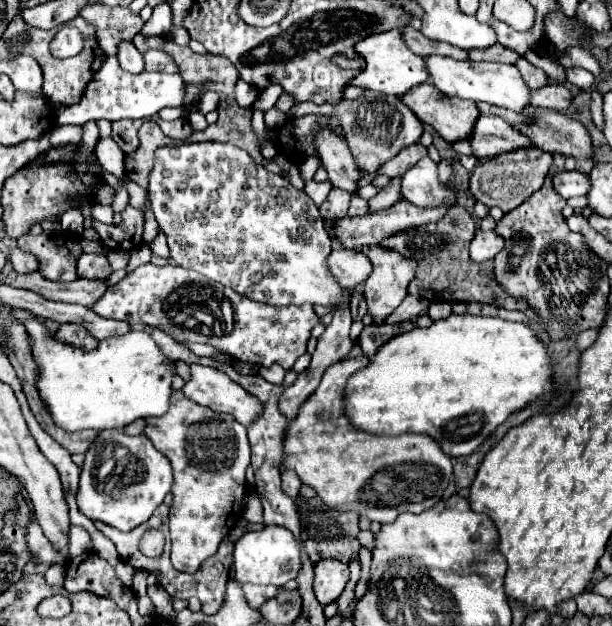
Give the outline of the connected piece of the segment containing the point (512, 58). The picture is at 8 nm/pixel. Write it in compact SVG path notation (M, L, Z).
M495 44L485 50L469 50L471 60L487 60L487 62L507 62L515 64L519 60L519 54L513 54L513 50L507 50L501 44Z

